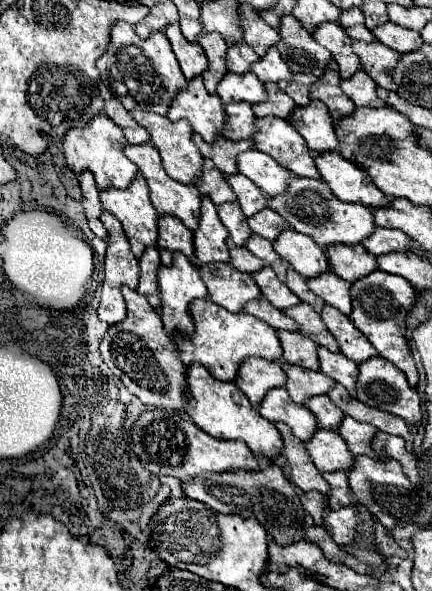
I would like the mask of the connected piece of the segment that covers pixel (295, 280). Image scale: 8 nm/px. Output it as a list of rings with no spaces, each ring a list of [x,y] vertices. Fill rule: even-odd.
[[[288,269],[286,285],[290,287],[290,291],[294,291],[294,293],[300,297],[300,301],[310,303],[312,307],[316,307],[316,311],[318,311],[318,313],[320,313],[320,311],[322,311],[322,307],[326,305],[326,303],[324,303],[324,299],[320,299],[318,295],[314,295],[314,293],[308,289],[306,279],[304,279],[302,275],[298,275],[294,269]]]

